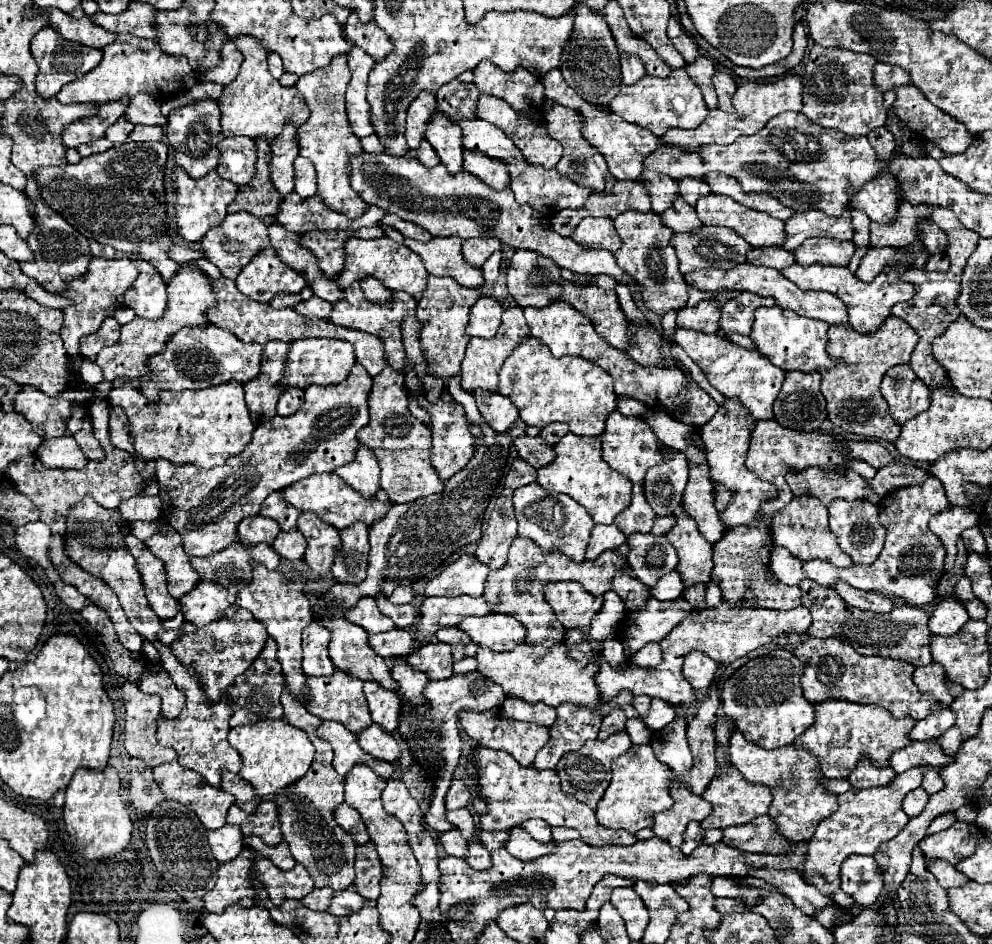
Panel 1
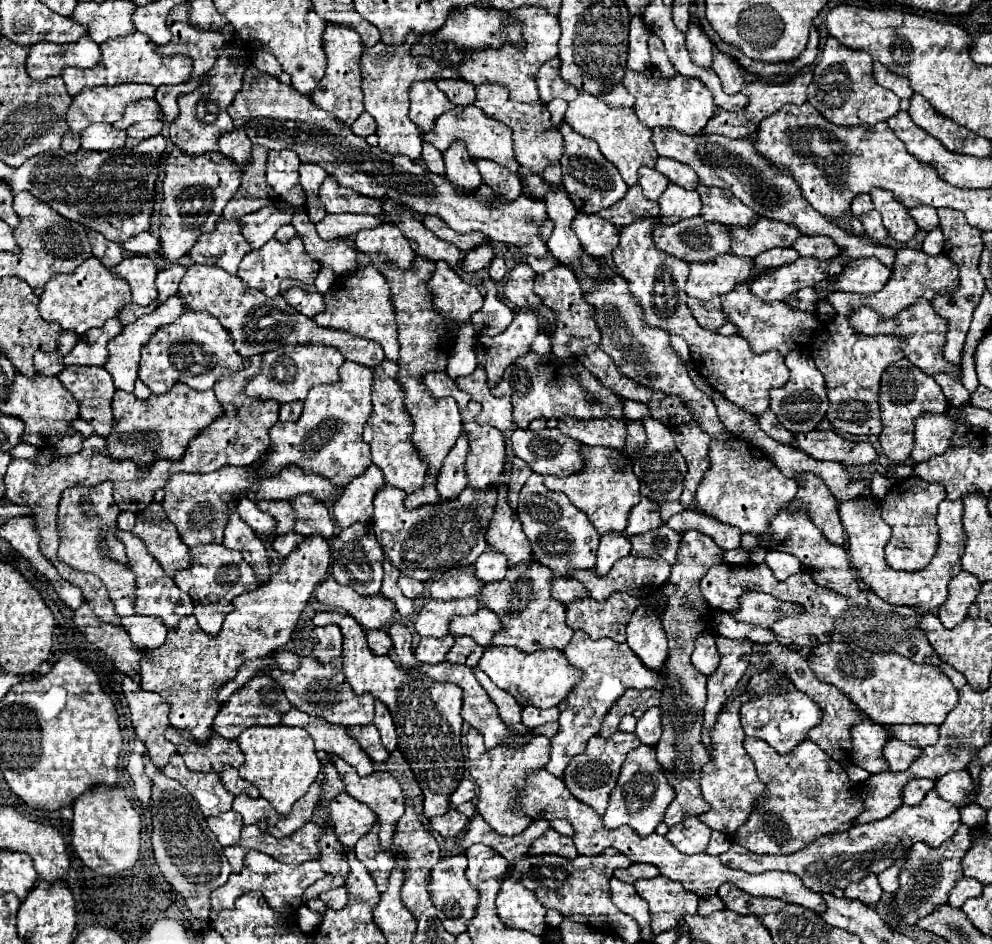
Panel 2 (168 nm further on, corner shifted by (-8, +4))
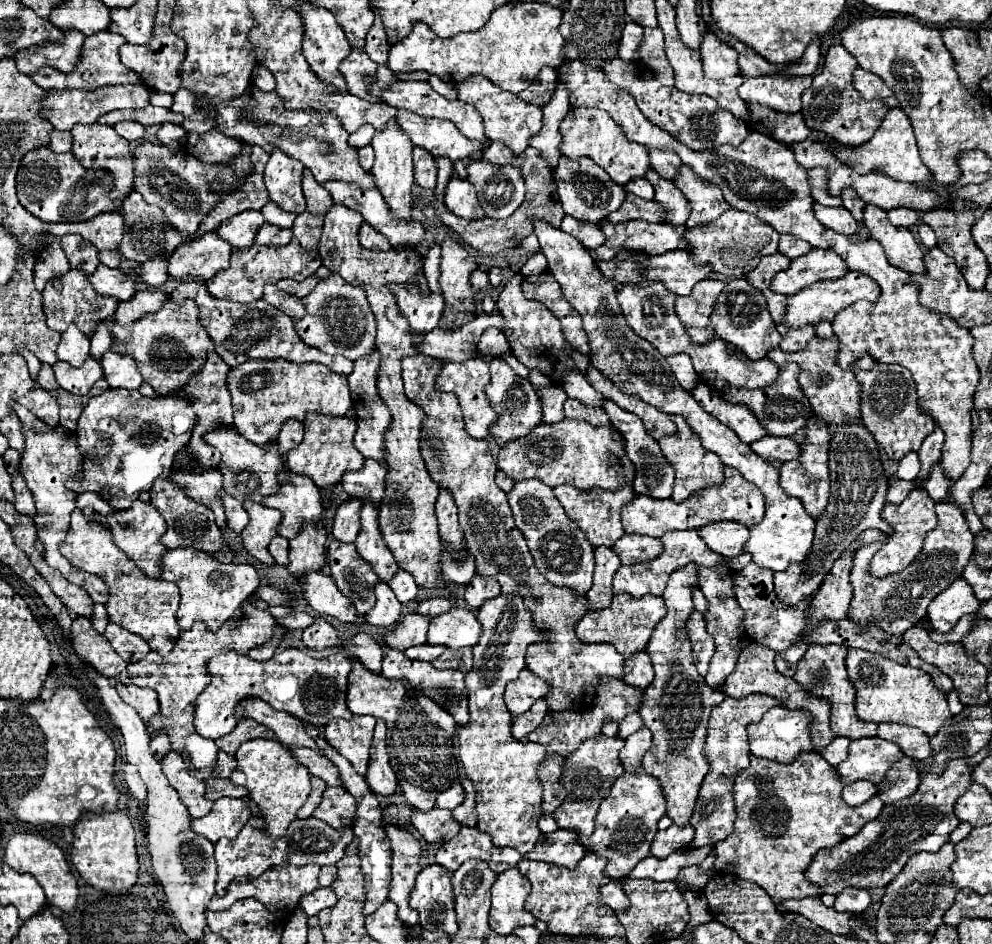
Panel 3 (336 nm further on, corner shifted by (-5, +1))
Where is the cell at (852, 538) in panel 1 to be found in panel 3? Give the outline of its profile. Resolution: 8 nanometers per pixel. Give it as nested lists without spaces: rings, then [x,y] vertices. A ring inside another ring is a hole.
[[[941,501],[935,505],[937,525],[925,535],[923,553],[911,563],[911,567],[901,573],[887,575],[885,579],[873,579],[867,575],[869,559],[875,555],[875,543],[855,551],[855,565],[851,571],[853,599],[849,605],[849,619],[857,625],[855,631],[861,633],[869,623],[891,635],[903,635],[907,629],[915,627],[927,617],[927,605],[935,599],[953,579],[961,577],[965,565],[969,563],[969,551],[973,549],[973,533],[967,527],[965,515],[959,505]]]

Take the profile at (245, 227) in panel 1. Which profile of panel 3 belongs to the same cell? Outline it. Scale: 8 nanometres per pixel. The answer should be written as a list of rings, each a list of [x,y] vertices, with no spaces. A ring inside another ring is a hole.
[[[205,233],[193,243],[181,243],[169,257],[167,273],[175,279],[211,279],[229,265],[231,247],[217,239],[217,233]]]

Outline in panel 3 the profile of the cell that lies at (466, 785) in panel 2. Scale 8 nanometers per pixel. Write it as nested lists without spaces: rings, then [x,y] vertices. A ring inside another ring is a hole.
[[[453,783],[449,789],[441,791],[437,795],[437,807],[443,807],[443,809],[455,809],[457,805],[461,805],[465,799],[465,793],[463,793],[463,787],[459,783]]]

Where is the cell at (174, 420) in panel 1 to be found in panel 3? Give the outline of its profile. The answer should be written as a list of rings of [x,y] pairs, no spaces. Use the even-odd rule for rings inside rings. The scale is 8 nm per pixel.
[[[107,389],[99,397],[91,397],[87,407],[83,409],[79,421],[77,421],[77,447],[83,455],[83,477],[81,479],[65,479],[65,487],[69,487],[75,493],[97,493],[101,499],[105,499],[105,489],[109,491],[109,497],[105,499],[107,505],[113,507],[113,511],[125,511],[131,507],[131,503],[139,497],[141,491],[147,491],[155,479],[165,479],[171,473],[173,457],[175,453],[187,445],[187,437],[191,437],[193,425],[197,423],[197,415],[189,407],[189,403],[181,403],[181,399],[173,397],[159,397],[159,399],[147,399],[139,391],[127,391],[127,389]]]

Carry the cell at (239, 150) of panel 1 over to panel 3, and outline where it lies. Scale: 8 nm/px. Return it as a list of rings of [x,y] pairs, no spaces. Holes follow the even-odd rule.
[[[207,131],[203,135],[189,133],[187,151],[203,163],[223,163],[233,159],[233,155],[241,151],[241,143],[221,135],[219,131]]]

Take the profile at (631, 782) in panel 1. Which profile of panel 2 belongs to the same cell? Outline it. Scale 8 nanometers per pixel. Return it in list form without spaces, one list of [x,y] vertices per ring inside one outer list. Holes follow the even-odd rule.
[[[640,744],[636,750],[628,752],[628,758],[622,764],[616,788],[610,792],[610,804],[602,816],[606,828],[618,828],[622,824],[632,826],[640,836],[648,836],[664,820],[664,812],[674,800],[674,790],[670,788],[664,768],[656,760],[656,750],[648,744]]]

